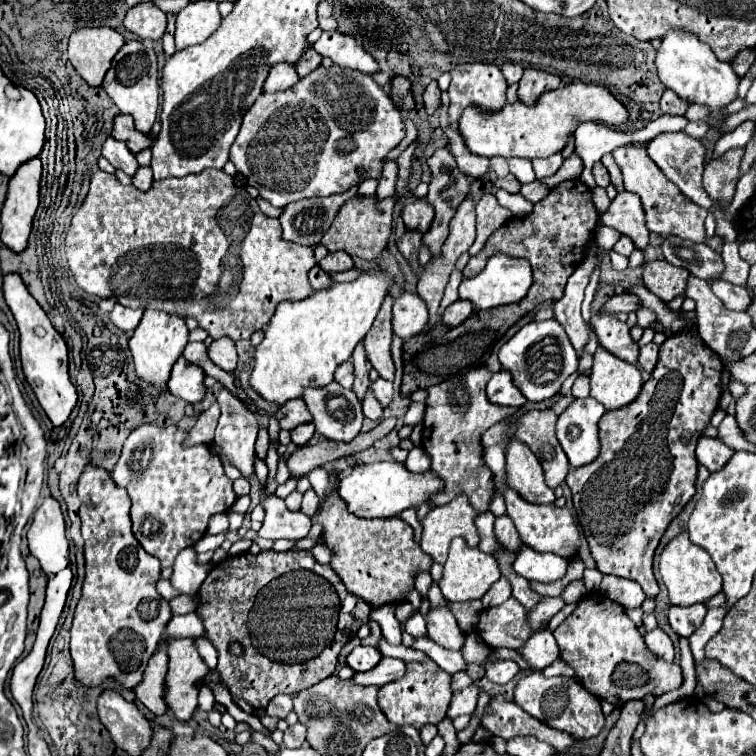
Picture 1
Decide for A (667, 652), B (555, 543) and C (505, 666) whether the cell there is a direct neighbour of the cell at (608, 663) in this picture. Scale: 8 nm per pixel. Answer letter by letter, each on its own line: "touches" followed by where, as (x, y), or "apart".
A: touches (653, 653)
B: apart
C: apart

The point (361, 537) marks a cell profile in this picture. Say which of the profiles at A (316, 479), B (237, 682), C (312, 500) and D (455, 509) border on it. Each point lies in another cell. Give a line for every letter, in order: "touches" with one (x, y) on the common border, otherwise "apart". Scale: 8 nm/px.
A: touches (328, 489)
B: touches (339, 577)
C: touches (317, 511)
D: touches (426, 553)

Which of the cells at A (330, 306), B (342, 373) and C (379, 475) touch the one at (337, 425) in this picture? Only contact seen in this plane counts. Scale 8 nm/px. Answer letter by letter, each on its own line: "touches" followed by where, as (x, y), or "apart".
A: touches (316, 387)
B: touches (342, 386)
C: apart

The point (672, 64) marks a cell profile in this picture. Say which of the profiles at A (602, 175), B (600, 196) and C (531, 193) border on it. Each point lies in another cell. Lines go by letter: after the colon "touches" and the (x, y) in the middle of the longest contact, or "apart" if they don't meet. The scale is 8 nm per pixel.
A: apart
B: apart
C: apart

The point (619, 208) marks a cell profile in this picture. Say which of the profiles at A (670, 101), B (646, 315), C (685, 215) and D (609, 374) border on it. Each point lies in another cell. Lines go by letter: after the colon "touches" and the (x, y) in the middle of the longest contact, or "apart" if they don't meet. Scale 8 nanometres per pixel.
A: apart
B: apart
C: touches (642, 208)
D: apart

